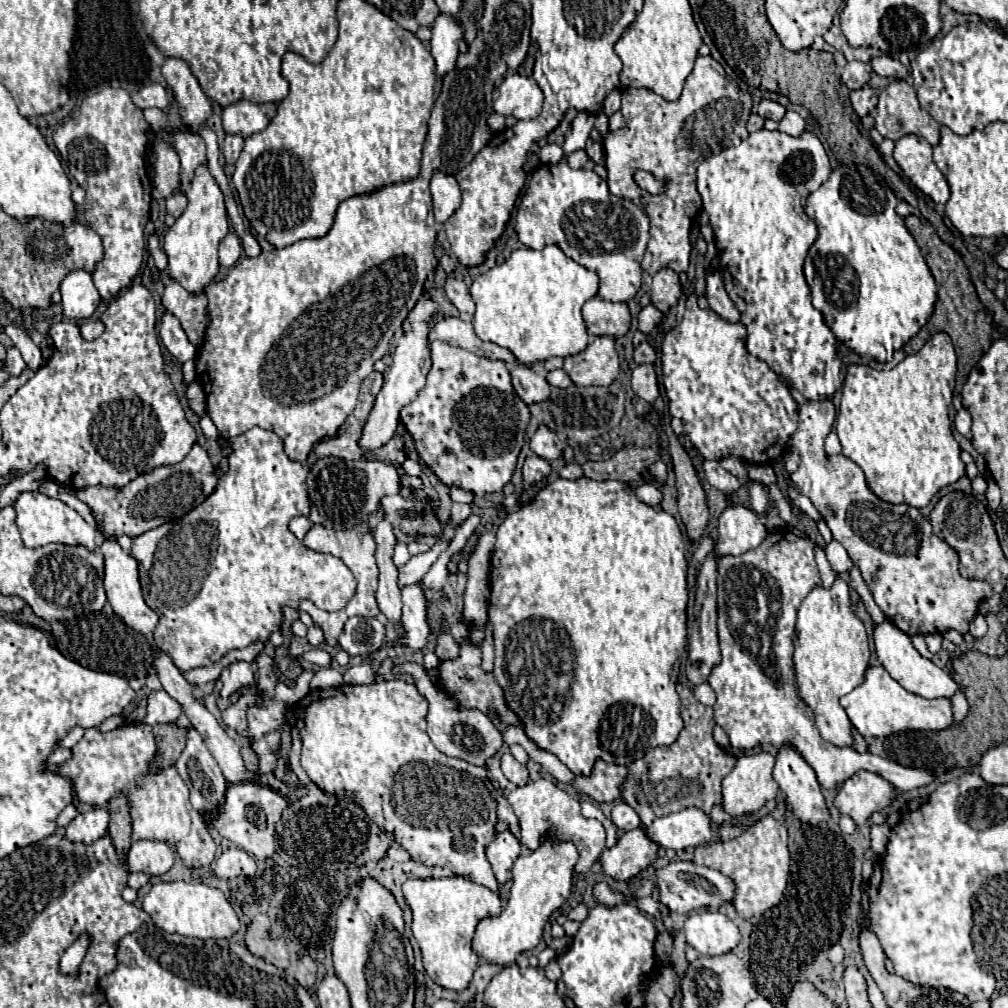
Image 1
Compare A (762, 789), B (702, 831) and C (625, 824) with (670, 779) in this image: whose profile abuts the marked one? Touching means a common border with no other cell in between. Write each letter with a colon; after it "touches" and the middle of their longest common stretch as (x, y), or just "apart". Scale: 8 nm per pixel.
A: touches (723, 779)
B: touches (680, 810)
C: touches (633, 810)

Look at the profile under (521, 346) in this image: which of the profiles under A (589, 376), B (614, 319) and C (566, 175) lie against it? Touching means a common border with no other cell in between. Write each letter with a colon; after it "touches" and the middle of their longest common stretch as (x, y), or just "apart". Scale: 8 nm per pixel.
A: touches (579, 352)
B: touches (583, 317)
C: touches (570, 258)

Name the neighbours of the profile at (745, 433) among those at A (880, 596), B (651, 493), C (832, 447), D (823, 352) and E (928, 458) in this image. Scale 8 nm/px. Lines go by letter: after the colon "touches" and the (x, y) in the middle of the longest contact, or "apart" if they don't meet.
A: touches (794, 432)
B: apart
C: apart
D: touches (758, 357)
E: apart

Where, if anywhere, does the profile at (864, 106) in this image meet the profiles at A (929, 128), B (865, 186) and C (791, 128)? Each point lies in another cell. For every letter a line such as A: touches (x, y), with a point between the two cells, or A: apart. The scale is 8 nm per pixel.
A: touches (876, 104)
B: apart
C: apart

